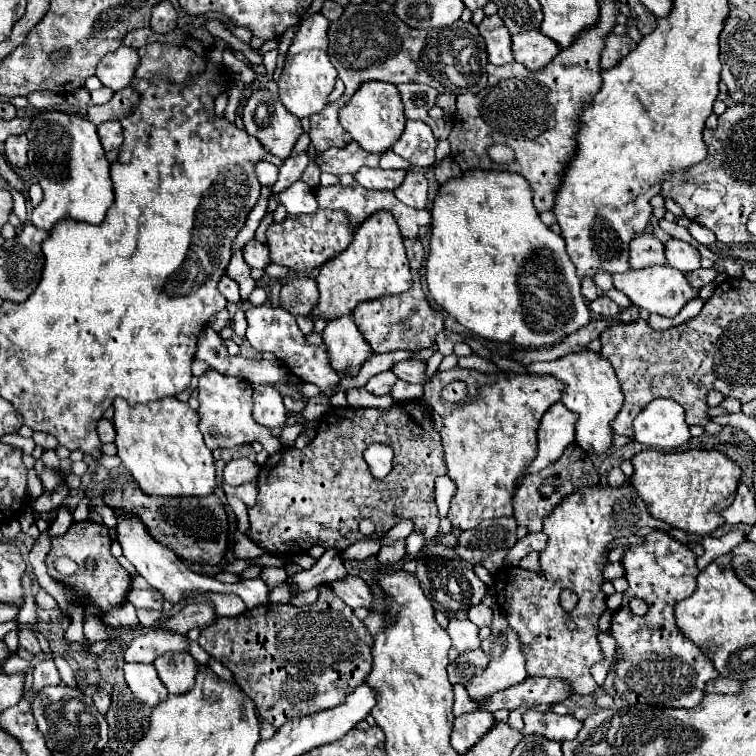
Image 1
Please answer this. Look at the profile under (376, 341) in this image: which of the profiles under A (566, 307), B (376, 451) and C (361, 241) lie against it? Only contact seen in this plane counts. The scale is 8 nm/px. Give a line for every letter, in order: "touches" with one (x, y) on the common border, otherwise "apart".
A: touches (442, 311)
B: apart
C: touches (397, 293)

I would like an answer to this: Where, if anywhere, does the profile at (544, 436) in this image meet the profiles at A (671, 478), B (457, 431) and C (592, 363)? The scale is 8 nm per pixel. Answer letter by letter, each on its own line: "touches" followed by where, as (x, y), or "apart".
A: apart
B: touches (536, 434)
C: touches (576, 415)

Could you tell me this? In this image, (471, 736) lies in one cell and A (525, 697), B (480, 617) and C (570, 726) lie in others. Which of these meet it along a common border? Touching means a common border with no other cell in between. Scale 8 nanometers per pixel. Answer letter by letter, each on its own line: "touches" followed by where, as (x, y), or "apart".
A: touches (486, 710)
B: apart
C: apart

